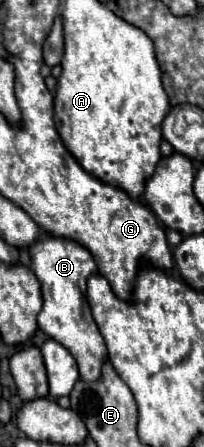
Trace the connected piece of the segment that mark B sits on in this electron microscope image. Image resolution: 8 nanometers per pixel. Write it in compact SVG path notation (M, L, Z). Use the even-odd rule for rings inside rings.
M46 235L34 245L30 245L30 257L32 257L32 271L40 279L42 297L44 297L42 311L38 313L38 327L72 353L72 357L78 363L82 381L86 383L100 381L102 367L104 361L108 359L108 353L106 353L104 337L100 335L92 319L88 297L86 297L86 279L98 273L92 255L74 241Z

